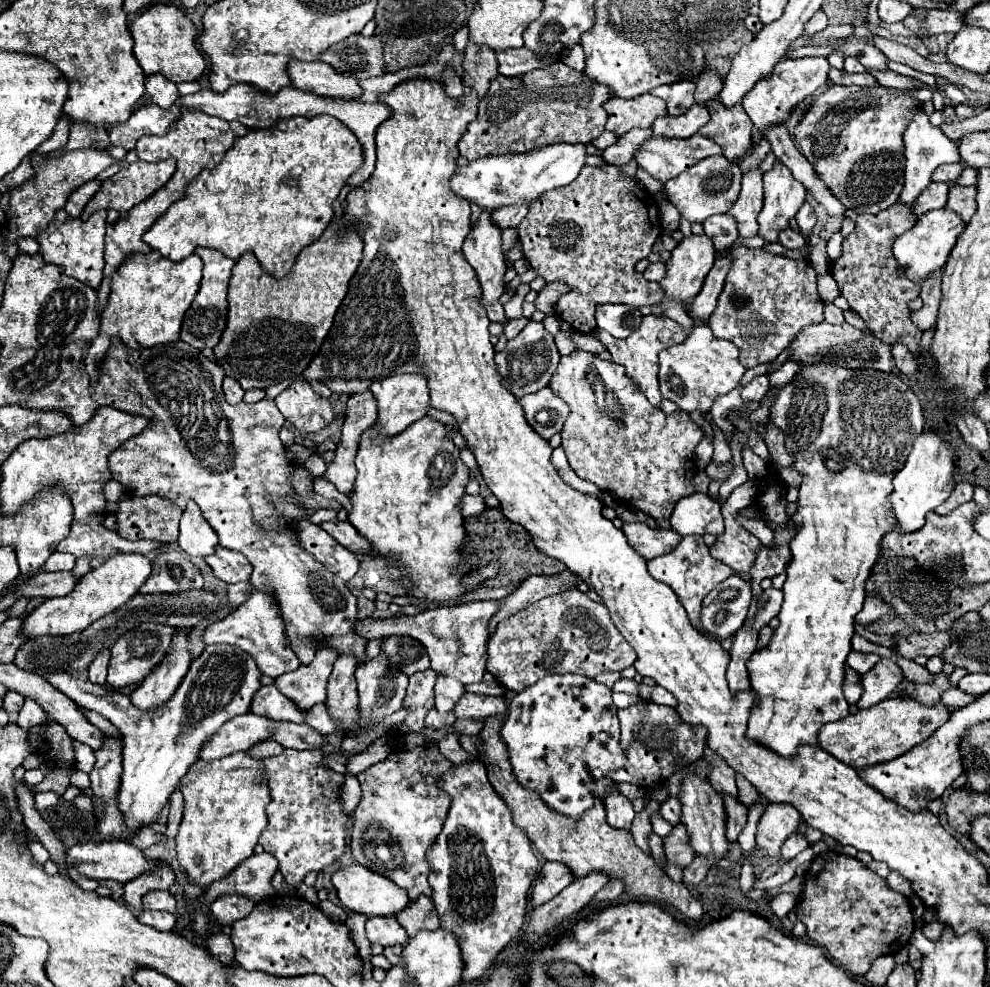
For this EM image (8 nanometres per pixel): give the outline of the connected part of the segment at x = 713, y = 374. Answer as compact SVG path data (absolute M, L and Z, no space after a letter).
M698 325L690 337L676 347L660 353L660 391L662 397L674 401L682 411L708 413L718 395L730 393L744 375L744 367L738 361L738 349L734 343L714 337L708 325Z

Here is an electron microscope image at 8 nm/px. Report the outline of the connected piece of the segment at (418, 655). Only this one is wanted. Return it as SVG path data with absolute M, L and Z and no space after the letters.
M392 635L384 639L382 651L388 653L390 663L396 669L402 669L406 675L412 675L416 671L424 671L430 667L428 653L420 641L414 641L408 635Z

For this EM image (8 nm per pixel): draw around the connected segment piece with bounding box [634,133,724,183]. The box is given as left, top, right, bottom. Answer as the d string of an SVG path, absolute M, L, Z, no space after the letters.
M694 135L682 141L670 141L670 139L648 139L634 155L638 167L646 169L654 179L668 181L670 177L680 175L686 167L692 167L700 159L706 159L710 155L724 155L722 149L702 137Z

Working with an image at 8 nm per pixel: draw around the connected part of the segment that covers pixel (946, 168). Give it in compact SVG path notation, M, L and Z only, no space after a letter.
M952 163L952 165L940 165L934 173L932 173L932 181L956 181L962 173L962 163Z

